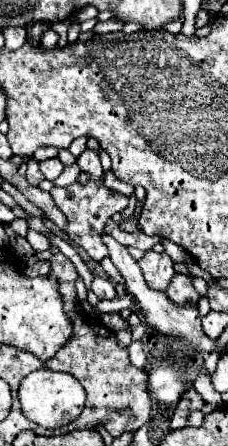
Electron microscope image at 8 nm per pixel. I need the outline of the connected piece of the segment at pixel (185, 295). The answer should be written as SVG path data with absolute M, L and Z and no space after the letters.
M175 274L175 278L171 280L169 288L165 290L165 294L177 302L177 304L185 304L185 302L191 302L191 304L197 304L199 300L199 294L195 292L195 288L191 286L191 278L185 276L185 274Z

